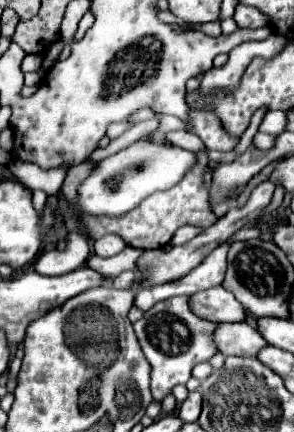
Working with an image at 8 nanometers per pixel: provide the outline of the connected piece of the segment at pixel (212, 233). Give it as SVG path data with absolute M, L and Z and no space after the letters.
M262 182L260 186L254 188L254 192L250 194L248 202L242 208L232 206L226 216L222 216L216 224L212 224L210 228L206 228L200 236L192 238L190 242L186 242L182 246L172 246L172 250L168 250L168 252L162 250L162 248L142 252L142 256L136 260L136 266L138 266L138 272L140 272L140 286L142 288L158 286L158 284L174 282L174 280L180 280L182 276L186 276L194 266L198 266L202 262L202 258L206 258L206 254L210 254L210 250L214 250L216 246L220 246L228 236L232 236L236 230L240 230L248 220L252 220L254 216L258 216L262 212L262 208L270 204L272 192L274 192L274 184L272 182Z

